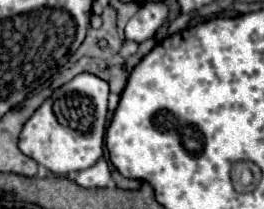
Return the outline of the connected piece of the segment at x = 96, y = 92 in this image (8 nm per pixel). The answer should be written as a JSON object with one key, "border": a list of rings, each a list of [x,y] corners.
{"border":[[[79,73],[69,83],[53,91],[53,95],[31,115],[19,135],[19,149],[55,175],[67,175],[87,169],[103,157],[103,137],[107,119],[109,85],[91,75]]]}

